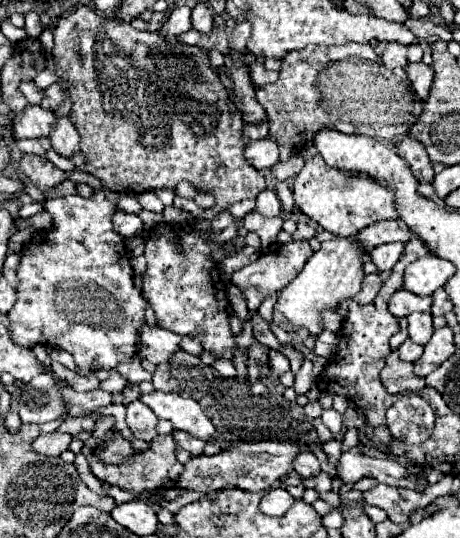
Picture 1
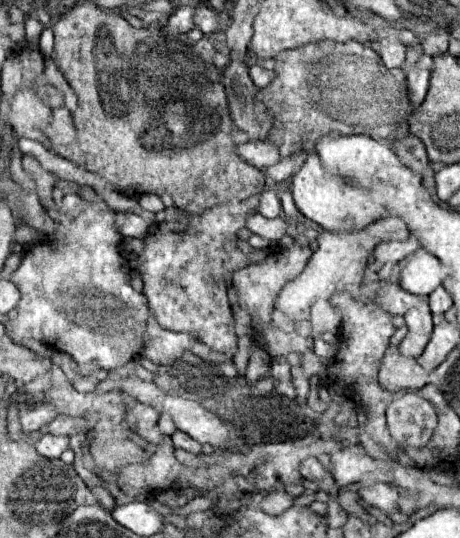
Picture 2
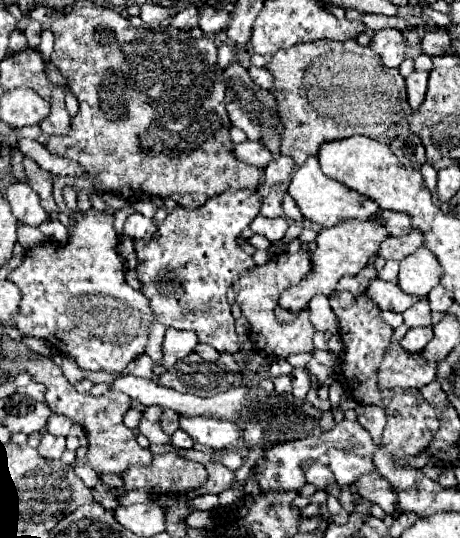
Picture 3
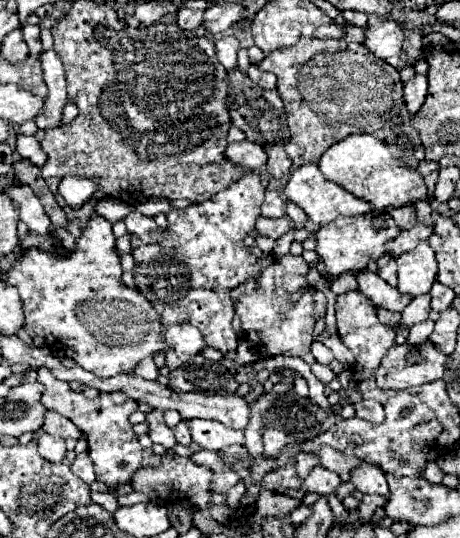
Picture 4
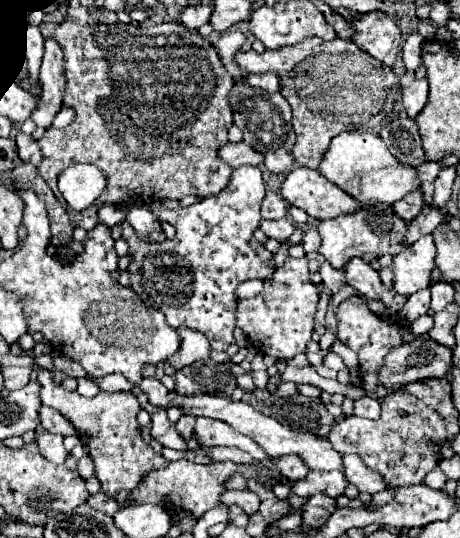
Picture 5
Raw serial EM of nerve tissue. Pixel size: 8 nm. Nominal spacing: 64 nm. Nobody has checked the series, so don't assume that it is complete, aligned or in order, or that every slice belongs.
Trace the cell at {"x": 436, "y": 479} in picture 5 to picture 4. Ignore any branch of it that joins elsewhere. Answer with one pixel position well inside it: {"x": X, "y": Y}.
{"x": 434, "y": 474}

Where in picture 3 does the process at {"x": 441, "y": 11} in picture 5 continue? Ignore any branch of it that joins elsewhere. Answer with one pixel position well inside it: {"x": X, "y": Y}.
{"x": 459, "y": 11}

